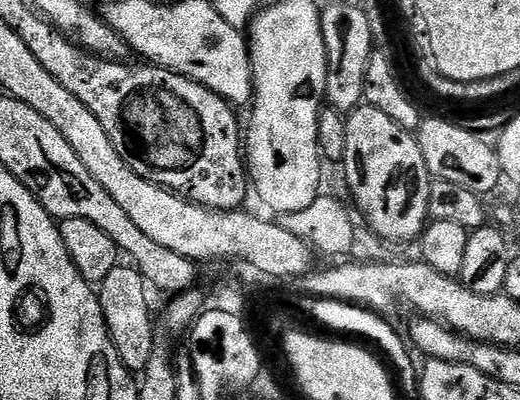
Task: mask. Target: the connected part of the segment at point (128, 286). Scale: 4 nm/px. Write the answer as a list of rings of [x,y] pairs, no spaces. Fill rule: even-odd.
[[[120,264],[113,268],[113,272],[109,272],[109,276],[105,276],[103,282],[98,283],[97,293],[107,321],[107,331],[111,334],[125,368],[132,372],[142,372],[157,353],[155,322],[151,319],[151,306],[147,303],[147,283],[134,265]]]

